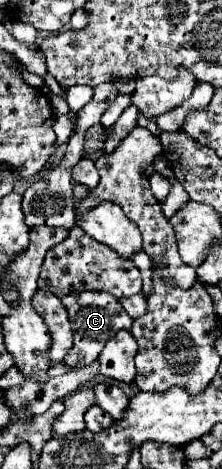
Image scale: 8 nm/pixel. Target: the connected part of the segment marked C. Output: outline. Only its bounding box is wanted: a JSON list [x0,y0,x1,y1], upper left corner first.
[61,294,133,366]

